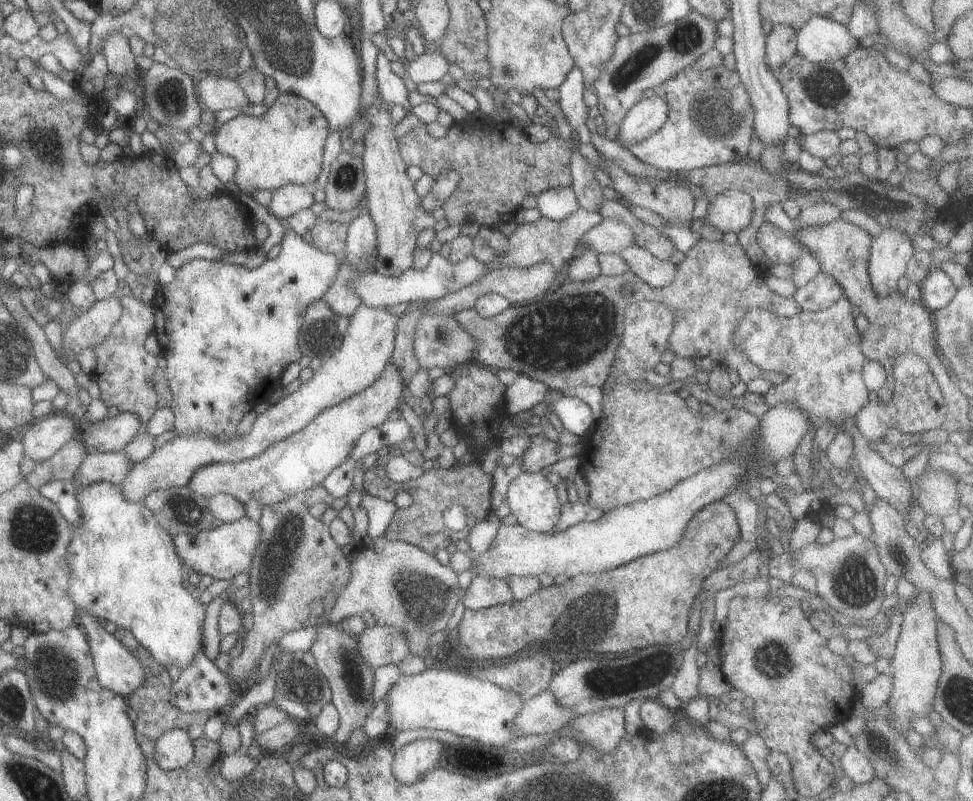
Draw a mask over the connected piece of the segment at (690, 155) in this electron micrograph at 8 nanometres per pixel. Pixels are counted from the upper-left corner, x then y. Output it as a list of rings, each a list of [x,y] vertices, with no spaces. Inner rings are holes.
[[[723,64],[697,71],[686,67],[663,83],[655,90],[664,90],[667,120],[647,139],[625,144],[624,149],[636,160],[657,170],[679,174],[745,158],[753,134],[753,112],[734,70],[728,70]]]

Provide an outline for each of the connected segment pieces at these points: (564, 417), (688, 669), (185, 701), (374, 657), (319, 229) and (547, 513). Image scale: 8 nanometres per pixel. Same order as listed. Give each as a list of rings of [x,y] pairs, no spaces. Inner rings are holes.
[[[561,396],[552,403],[541,404],[539,408],[548,410],[561,422],[561,426],[566,432],[579,438],[593,429],[596,417],[593,416],[589,406],[574,397]]]
[[[697,636],[692,639],[689,647],[682,652],[682,662],[673,678],[673,683],[669,690],[681,702],[681,707],[690,700],[698,697],[698,668],[696,668],[695,660],[697,652]]]
[[[199,651],[193,658],[188,667],[181,669],[178,679],[172,682],[169,702],[185,713],[206,711],[211,715],[218,714],[221,708],[231,706],[235,702],[237,690],[231,678],[221,673],[214,662],[204,656],[203,651]]]
[[[376,625],[372,628],[367,627],[366,630],[363,630],[363,632],[357,636],[356,644],[361,659],[371,669],[381,667],[382,665],[389,665],[390,663],[396,665],[408,656],[408,646],[403,632],[387,625]]]
[[[318,220],[312,228],[309,228],[311,245],[319,251],[341,256],[347,228],[347,223]]]
[[[522,471],[515,476],[504,501],[517,524],[537,533],[550,533],[560,514],[555,488],[539,471]]]

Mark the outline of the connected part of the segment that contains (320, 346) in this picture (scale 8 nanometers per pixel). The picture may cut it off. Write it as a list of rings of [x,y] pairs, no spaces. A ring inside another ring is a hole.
[[[320,299],[315,300],[303,314],[297,336],[300,354],[321,360],[331,356],[339,347],[347,326],[347,317],[331,313]]]

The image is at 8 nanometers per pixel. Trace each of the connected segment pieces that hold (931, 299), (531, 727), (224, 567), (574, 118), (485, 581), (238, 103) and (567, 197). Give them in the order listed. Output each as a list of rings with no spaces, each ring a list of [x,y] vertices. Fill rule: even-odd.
[[[931,267],[919,283],[919,290],[919,302],[933,312],[943,308],[953,298],[956,288],[940,268]]]
[[[549,690],[522,702],[512,727],[521,736],[557,732],[577,717],[570,707],[561,707]]]
[[[245,516],[219,524],[217,528],[209,528],[194,534],[179,534],[172,537],[174,552],[182,564],[201,576],[206,575],[212,580],[225,579],[230,581],[234,576],[249,569],[258,548],[261,530],[259,526]]]
[[[573,66],[556,90],[558,93],[556,102],[571,127],[574,139],[581,143],[590,142],[590,135],[586,128],[588,108],[582,100],[582,73],[579,68]]]
[[[484,575],[472,576],[471,584],[462,597],[463,607],[471,611],[494,607],[513,600],[505,579],[489,579]]]
[[[206,77],[196,83],[196,97],[202,109],[213,114],[222,109],[235,109],[242,113],[256,111],[249,106],[243,90],[238,88],[235,80]]]
[[[569,186],[551,188],[541,192],[537,197],[536,209],[541,217],[559,221],[578,210],[578,203]]]

